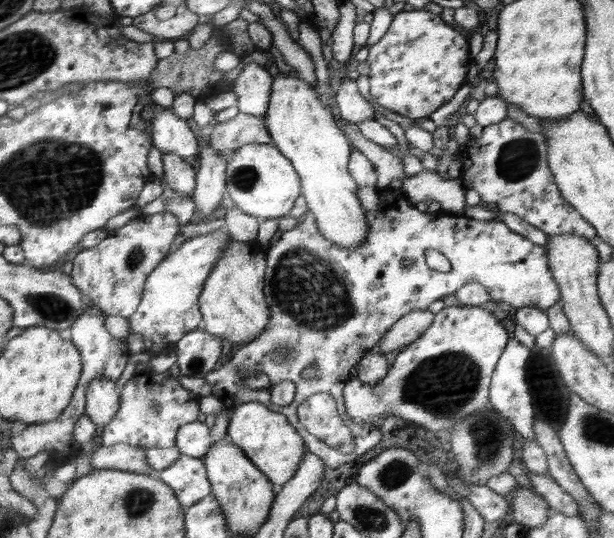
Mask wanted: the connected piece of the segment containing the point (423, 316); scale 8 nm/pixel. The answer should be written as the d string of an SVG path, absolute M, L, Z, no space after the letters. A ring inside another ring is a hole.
M412 310L401 317L380 339L375 352L386 355L397 352L409 343L416 341L432 325L435 314L429 310Z

